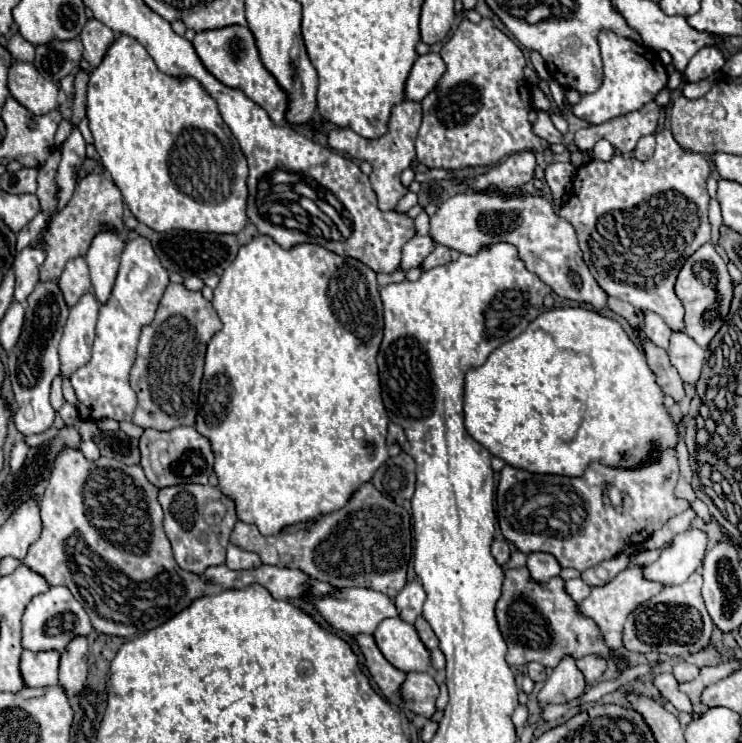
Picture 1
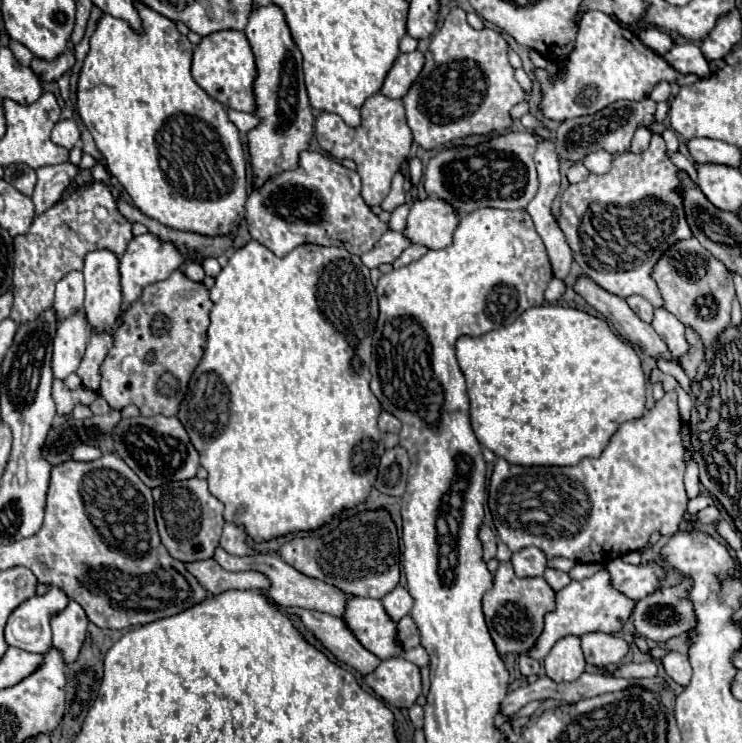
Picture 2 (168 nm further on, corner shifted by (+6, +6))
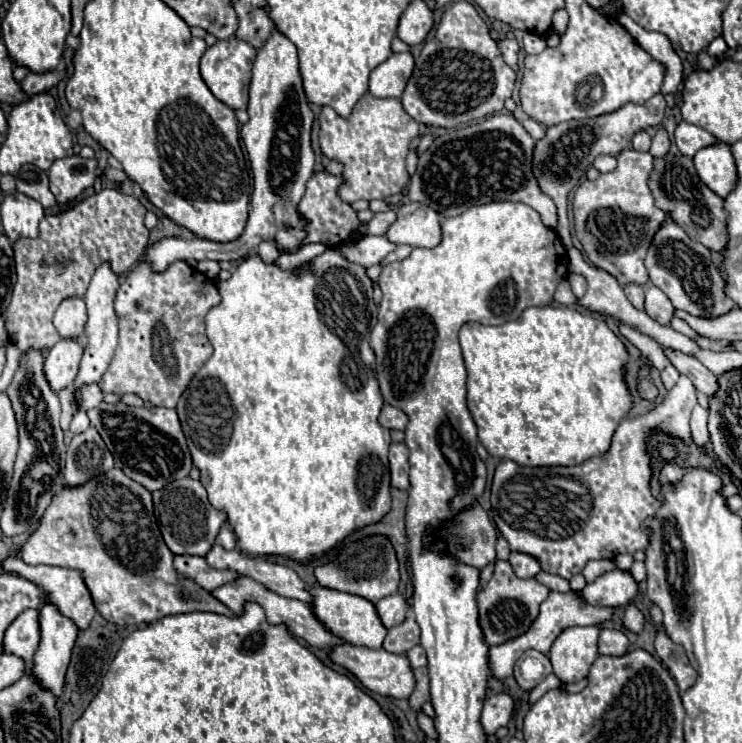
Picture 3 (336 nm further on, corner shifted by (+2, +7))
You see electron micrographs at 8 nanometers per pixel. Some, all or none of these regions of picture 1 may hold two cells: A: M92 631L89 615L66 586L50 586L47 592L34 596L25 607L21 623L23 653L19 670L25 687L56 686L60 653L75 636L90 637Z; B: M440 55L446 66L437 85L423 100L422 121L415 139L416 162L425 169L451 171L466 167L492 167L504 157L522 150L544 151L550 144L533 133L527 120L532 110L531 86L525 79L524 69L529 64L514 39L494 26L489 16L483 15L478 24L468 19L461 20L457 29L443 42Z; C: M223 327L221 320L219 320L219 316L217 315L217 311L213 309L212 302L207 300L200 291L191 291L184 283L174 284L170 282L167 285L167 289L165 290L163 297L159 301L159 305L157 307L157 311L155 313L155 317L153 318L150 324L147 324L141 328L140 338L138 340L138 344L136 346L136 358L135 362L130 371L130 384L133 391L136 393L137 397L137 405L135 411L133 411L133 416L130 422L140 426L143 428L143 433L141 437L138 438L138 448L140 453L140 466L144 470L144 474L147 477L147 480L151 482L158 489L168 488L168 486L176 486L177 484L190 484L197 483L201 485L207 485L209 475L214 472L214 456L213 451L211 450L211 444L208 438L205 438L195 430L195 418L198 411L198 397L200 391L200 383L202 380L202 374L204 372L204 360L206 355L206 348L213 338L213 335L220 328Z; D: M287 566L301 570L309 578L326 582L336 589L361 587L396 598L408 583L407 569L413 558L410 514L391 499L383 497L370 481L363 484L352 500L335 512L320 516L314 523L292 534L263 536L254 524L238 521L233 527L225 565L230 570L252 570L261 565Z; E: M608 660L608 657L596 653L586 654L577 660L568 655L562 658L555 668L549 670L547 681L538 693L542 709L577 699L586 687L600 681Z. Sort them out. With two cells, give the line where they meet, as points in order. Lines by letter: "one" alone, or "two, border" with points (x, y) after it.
A: two, border (23, 649), (31, 649), (33, 651), (55, 649), (60, 652)
B: one
C: two, border (193, 427), (191, 425), (178, 425), (165, 430), (153, 427), (143, 429)
D: two, border (229, 543), (252, 551), (262, 564)
E: two, border (576, 660), (576, 666), (588, 685)

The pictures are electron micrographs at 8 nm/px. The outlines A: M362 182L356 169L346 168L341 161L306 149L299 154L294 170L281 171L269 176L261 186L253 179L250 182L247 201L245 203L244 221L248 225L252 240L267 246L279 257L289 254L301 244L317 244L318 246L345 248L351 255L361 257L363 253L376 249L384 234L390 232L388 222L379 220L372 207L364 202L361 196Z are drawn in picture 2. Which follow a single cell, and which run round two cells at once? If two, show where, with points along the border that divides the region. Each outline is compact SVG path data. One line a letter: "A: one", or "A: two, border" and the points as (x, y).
A: one

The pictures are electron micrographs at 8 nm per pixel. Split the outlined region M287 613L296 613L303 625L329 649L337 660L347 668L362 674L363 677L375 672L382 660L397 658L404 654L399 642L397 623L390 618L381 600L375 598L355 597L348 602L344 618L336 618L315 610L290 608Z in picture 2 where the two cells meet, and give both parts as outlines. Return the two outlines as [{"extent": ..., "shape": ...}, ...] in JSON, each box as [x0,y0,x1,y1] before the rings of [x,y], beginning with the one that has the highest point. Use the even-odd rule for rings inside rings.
[{"extent":[342,598,404,661],"shape":[[[352,598],[342,620],[347,623],[349,630],[363,647],[378,656],[381,661],[404,654],[404,648],[398,638],[397,623],[387,614],[381,600]]]},{"extent":[286,608,381,677],"shape":[[[290,608],[286,612],[296,613],[303,625],[337,660],[344,663],[347,668],[360,672],[363,677],[375,672],[381,664],[380,658],[363,647],[342,618],[301,608]]]}]

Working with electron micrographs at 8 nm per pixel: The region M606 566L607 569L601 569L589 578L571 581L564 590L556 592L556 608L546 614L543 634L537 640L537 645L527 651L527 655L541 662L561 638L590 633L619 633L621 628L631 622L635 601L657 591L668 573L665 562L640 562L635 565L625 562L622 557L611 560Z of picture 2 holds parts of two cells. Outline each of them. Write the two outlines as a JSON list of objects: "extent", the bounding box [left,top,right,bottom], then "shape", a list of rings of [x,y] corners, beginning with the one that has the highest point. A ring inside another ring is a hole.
[{"extent":[607,557,667,602],"shape":[[[622,557],[607,563],[607,571],[612,578],[613,586],[628,595],[635,602],[655,592],[662,580],[667,578],[667,564],[657,562],[640,562],[629,564]]]},{"extent":[526,569,634,662],"shape":[[[601,569],[589,578],[571,581],[564,590],[556,592],[556,608],[553,612],[546,614],[543,634],[537,640],[537,645],[526,654],[541,662],[561,638],[580,637],[590,633],[615,635],[631,622],[634,603],[633,599],[613,586],[612,578],[606,569]]]}]

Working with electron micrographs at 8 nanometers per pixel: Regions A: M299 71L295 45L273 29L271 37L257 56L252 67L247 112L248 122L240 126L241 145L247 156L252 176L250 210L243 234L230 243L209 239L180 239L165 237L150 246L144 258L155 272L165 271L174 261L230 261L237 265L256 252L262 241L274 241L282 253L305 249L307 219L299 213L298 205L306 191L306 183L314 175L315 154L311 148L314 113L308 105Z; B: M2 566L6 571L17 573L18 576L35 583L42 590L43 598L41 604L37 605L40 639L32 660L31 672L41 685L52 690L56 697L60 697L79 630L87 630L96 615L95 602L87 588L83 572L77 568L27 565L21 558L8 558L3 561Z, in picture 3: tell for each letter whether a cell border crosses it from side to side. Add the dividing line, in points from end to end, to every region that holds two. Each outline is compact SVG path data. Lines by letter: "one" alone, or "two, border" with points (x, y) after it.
A: one
B: two, border (43, 596), (48, 601), (51, 601), (80, 629)

